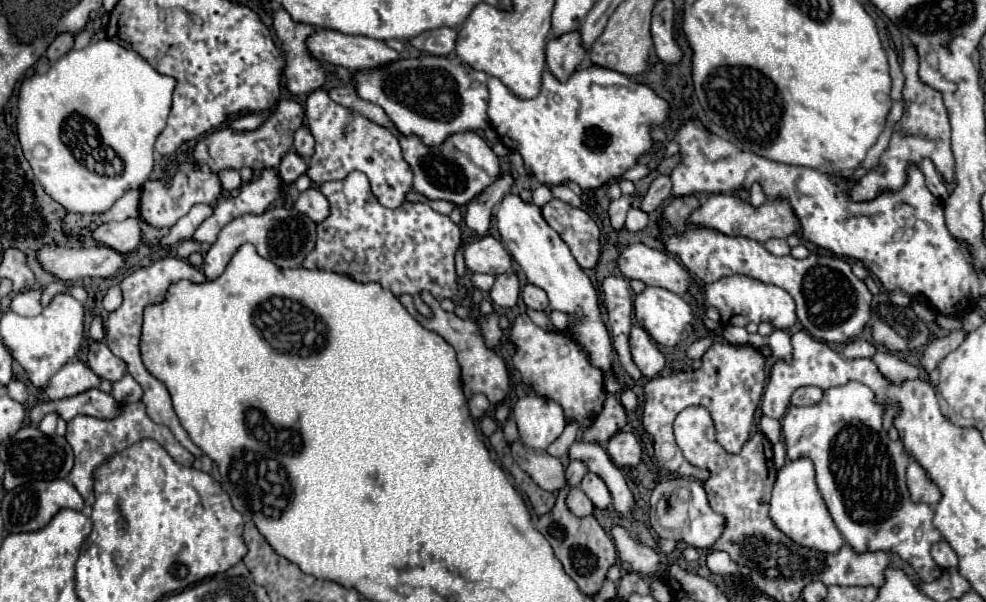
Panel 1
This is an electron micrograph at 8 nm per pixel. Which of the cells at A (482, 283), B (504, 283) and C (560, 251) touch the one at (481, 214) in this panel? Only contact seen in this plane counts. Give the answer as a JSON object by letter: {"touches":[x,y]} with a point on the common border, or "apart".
{"A":"apart","B":"apart","C":{"touches":[499,203]}}

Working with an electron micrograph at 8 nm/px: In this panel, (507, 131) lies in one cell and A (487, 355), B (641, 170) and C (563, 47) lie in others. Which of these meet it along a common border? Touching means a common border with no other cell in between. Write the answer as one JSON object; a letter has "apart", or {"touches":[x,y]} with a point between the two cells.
{"A":"apart","B":{"touches":[629,168]},"C":{"touches":[566,78]}}

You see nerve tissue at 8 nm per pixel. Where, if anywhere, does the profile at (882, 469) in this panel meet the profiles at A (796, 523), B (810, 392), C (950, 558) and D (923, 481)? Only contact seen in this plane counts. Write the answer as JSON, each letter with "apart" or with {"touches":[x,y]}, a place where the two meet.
{"A":{"touches":[821,495]},"B":{"touches":[808,405]},"C":{"touches":[932,556]},"D":{"touches":[908,490]}}

